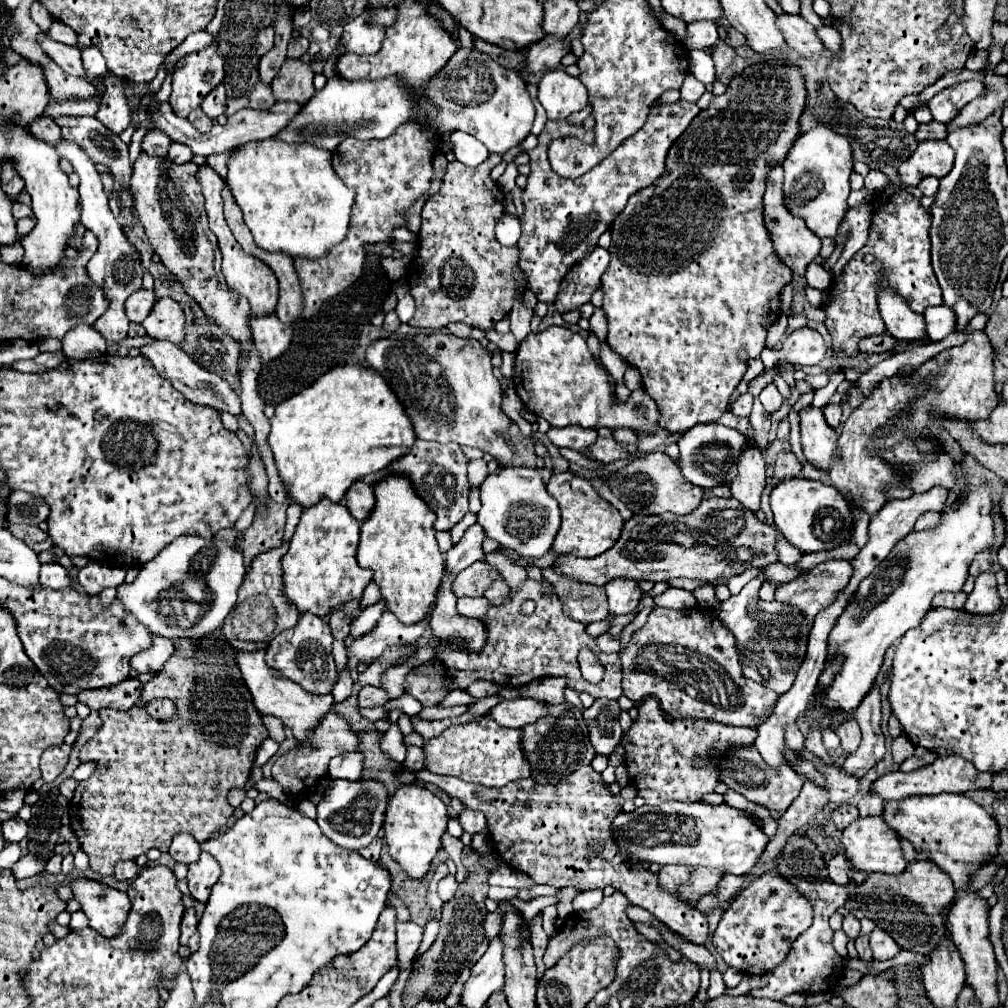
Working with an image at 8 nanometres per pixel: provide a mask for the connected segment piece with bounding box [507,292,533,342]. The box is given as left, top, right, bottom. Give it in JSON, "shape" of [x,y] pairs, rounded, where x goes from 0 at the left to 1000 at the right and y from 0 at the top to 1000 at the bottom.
{"shape":[[[515,290],[515,294],[511,294],[511,306],[507,306],[507,312],[503,312],[503,315],[507,317],[507,329],[513,335],[513,339],[517,339],[527,327],[525,327],[525,319],[529,313],[529,306],[523,306],[519,302],[519,292]]]}

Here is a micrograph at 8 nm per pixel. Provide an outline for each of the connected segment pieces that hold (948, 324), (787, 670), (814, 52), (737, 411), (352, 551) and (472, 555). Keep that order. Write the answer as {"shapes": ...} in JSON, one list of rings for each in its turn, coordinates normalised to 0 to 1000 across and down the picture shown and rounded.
{"shapes":[[[[936,302],[920,306],[920,310],[916,310],[916,315],[920,325],[920,335],[924,339],[932,339],[939,331],[947,329],[947,310],[943,310],[943,306]]],[[[745,575],[731,591],[715,597],[709,603],[709,609],[717,615],[717,619],[727,627],[731,635],[733,657],[737,661],[737,671],[765,683],[771,688],[777,688],[785,683],[793,659],[797,657],[801,645],[801,633],[805,621],[797,615],[797,607],[789,607],[783,599],[773,597],[757,597],[753,593],[755,575]]],[[[775,14],[775,16],[771,16],[771,24],[773,24],[773,30],[777,32],[781,44],[785,48],[789,48],[795,56],[807,58],[816,52],[818,46],[811,38],[809,28],[801,20],[797,20],[793,14],[789,14],[789,16]]],[[[735,391],[725,403],[723,407],[729,411],[729,413],[743,413],[745,411],[745,403],[747,403],[747,393],[745,391]]],[[[318,496],[316,500],[301,506],[299,516],[289,534],[287,548],[279,554],[281,563],[281,591],[289,597],[297,609],[311,607],[322,613],[326,607],[336,605],[344,595],[358,595],[364,579],[368,577],[368,565],[354,560],[356,518],[340,500]]],[[[469,520],[461,526],[459,534],[455,540],[451,540],[443,550],[441,550],[441,558],[445,562],[447,567],[457,567],[459,563],[467,562],[473,556],[479,556],[479,546],[477,540],[481,536],[481,528],[475,520]]]]}

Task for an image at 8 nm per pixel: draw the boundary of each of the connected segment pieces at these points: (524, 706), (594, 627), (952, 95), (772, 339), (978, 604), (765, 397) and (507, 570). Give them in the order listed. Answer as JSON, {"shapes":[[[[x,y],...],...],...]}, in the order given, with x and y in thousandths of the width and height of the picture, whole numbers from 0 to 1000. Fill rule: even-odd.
{"shapes":[[[[515,692],[515,694],[499,694],[491,702],[487,702],[487,712],[495,720],[503,722],[519,722],[523,718],[529,718],[531,714],[539,712],[543,708],[543,700],[533,694]]],[[[604,611],[604,613],[602,613],[602,615],[598,615],[598,617],[584,619],[584,621],[582,621],[582,629],[584,629],[584,631],[596,631],[598,627],[604,627],[606,617],[608,617],[608,611]]],[[[957,79],[953,83],[938,87],[930,95],[926,95],[920,105],[930,121],[939,123],[953,111],[953,107],[959,101],[963,101],[973,91],[975,91],[975,83],[971,79]]],[[[775,313],[775,317],[771,317],[761,329],[761,345],[767,345],[775,337],[779,327],[781,327],[781,313]]],[[[973,567],[967,573],[967,583],[957,597],[961,609],[985,609],[993,601],[993,591],[989,587],[989,575],[985,567]]],[[[763,381],[763,383],[759,383],[759,385],[757,385],[757,389],[753,391],[753,399],[757,401],[759,409],[767,411],[767,409],[771,409],[771,407],[775,405],[775,401],[777,401],[777,395],[775,395],[773,387],[769,385],[769,381]]],[[[491,546],[491,548],[485,548],[481,550],[481,556],[497,569],[497,573],[507,581],[515,581],[519,579],[519,575],[523,575],[523,567],[519,562],[511,560],[499,546]]]]}

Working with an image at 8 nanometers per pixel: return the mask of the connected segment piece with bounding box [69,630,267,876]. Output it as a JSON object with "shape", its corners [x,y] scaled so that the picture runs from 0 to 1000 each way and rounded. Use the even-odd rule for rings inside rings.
{"shape":[[[213,625],[197,635],[191,651],[172,649],[164,663],[142,681],[142,694],[138,694],[134,702],[124,706],[98,706],[102,720],[78,746],[80,756],[94,756],[96,762],[90,778],[88,772],[78,776],[68,796],[70,821],[80,843],[88,849],[92,865],[108,869],[116,853],[132,853],[150,841],[166,847],[170,831],[178,825],[189,827],[195,835],[203,835],[229,813],[231,802],[225,796],[225,786],[229,782],[243,782],[253,756],[253,746],[265,732],[265,722],[241,679],[233,651],[235,647],[223,629]],[[156,692],[172,694],[176,706],[170,714],[154,714],[146,702],[142,702],[142,698]]]}

